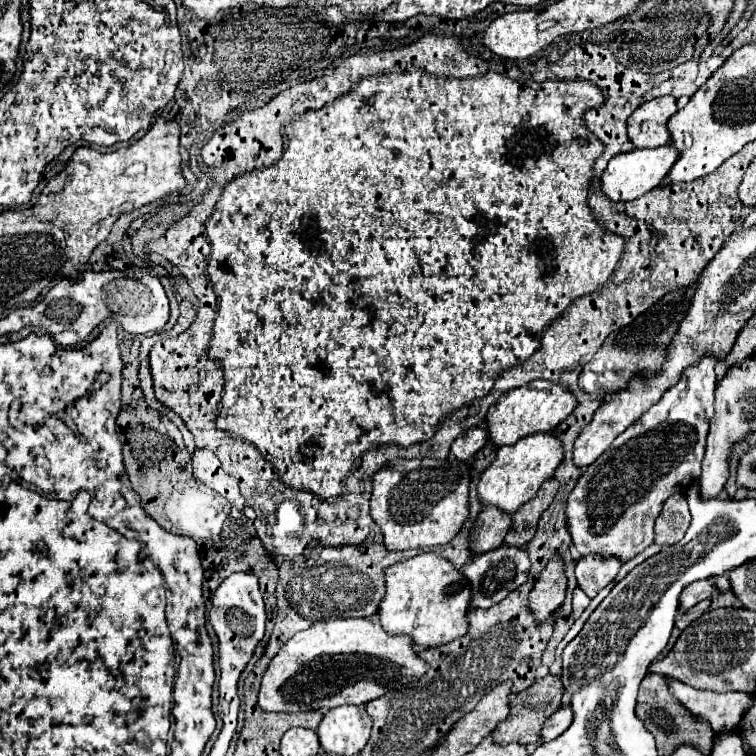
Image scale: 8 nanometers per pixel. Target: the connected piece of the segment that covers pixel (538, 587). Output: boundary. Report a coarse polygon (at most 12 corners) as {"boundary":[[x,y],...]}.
{"boundary":[[550,560],[528,596],[536,622],[548,620],[564,602],[562,562]]}

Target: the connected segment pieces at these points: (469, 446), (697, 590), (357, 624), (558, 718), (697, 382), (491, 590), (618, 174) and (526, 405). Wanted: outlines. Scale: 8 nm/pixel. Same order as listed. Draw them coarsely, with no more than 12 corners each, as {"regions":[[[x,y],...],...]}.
{"regions":[[[466,430],[452,442],[450,454],[470,460],[484,444],[486,430]],[[708,580],[688,584],[680,594],[678,616],[714,596]],[[370,618],[294,634],[266,712],[362,706],[428,666]],[[570,706],[554,712],[542,726],[542,742],[558,738],[572,720]],[[710,354],[582,472],[582,556],[630,560],[664,500],[698,480]],[[500,546],[462,570],[470,608],[490,608],[526,582],[522,548]],[[672,146],[632,150],[608,162],[602,192],[636,200],[672,168]],[[556,382],[506,392],[486,414],[496,448],[552,432],[576,406]]]}

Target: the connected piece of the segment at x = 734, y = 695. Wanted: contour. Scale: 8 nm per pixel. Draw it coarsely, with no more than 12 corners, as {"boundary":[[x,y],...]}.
{"boundary":[[666,678],[672,696],[714,732],[736,728],[753,699]]}

